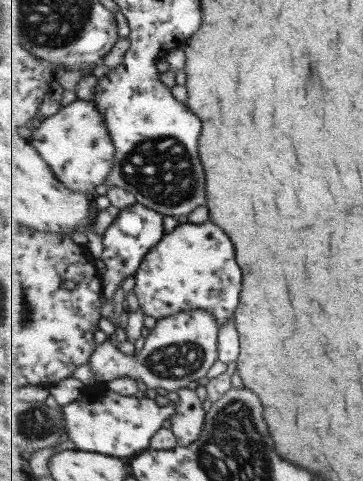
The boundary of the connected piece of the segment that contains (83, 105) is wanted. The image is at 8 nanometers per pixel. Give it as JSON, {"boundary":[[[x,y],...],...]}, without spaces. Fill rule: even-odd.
{"boundary":[[[78,99],[55,115],[40,119],[30,129],[30,135],[34,147],[41,151],[42,157],[53,166],[54,173],[70,189],[82,191],[94,198],[98,185],[106,183],[114,170],[116,144],[106,123],[105,114],[99,110],[96,101]]]}

